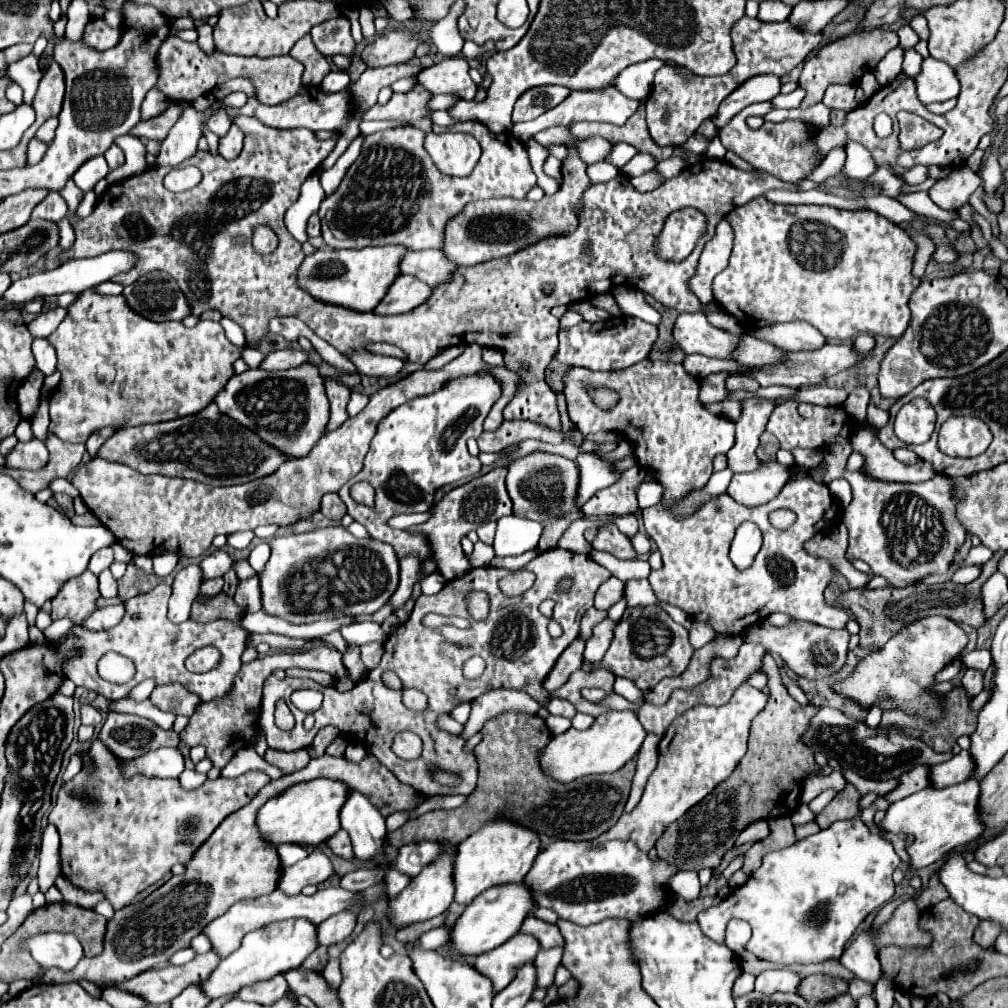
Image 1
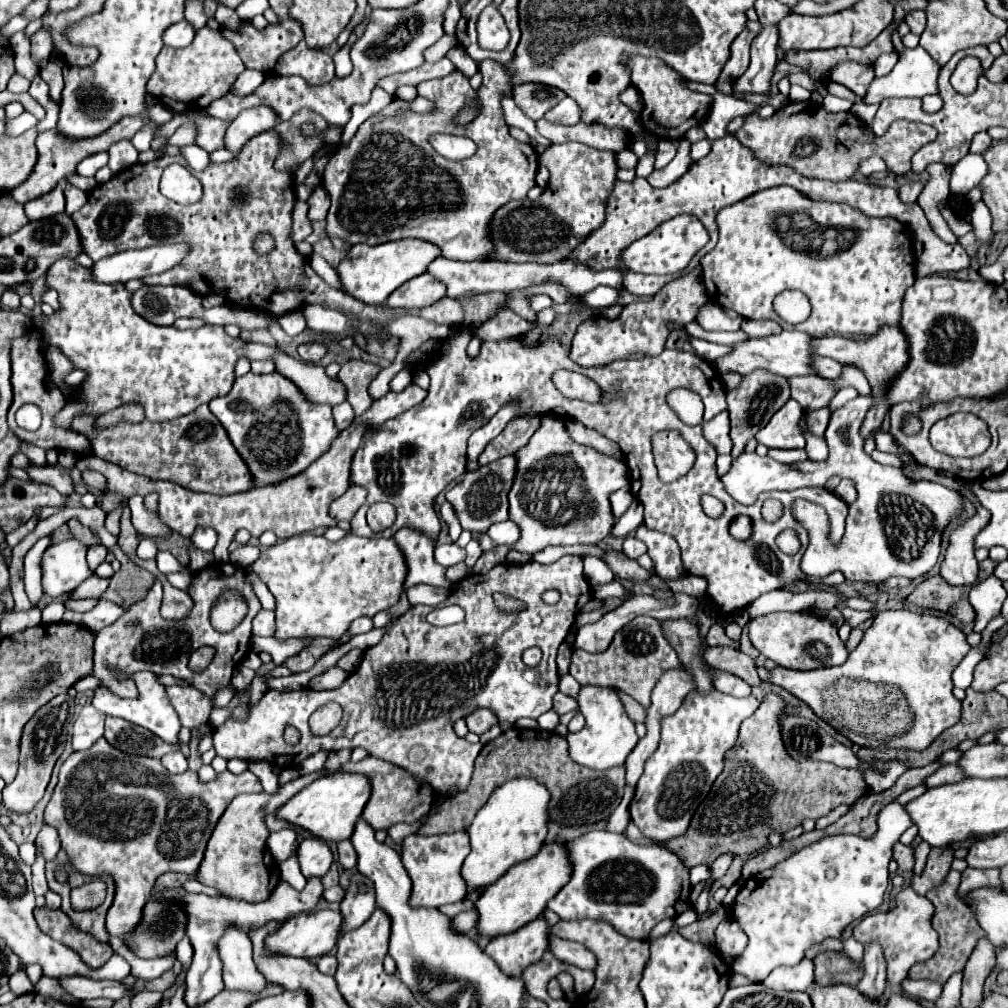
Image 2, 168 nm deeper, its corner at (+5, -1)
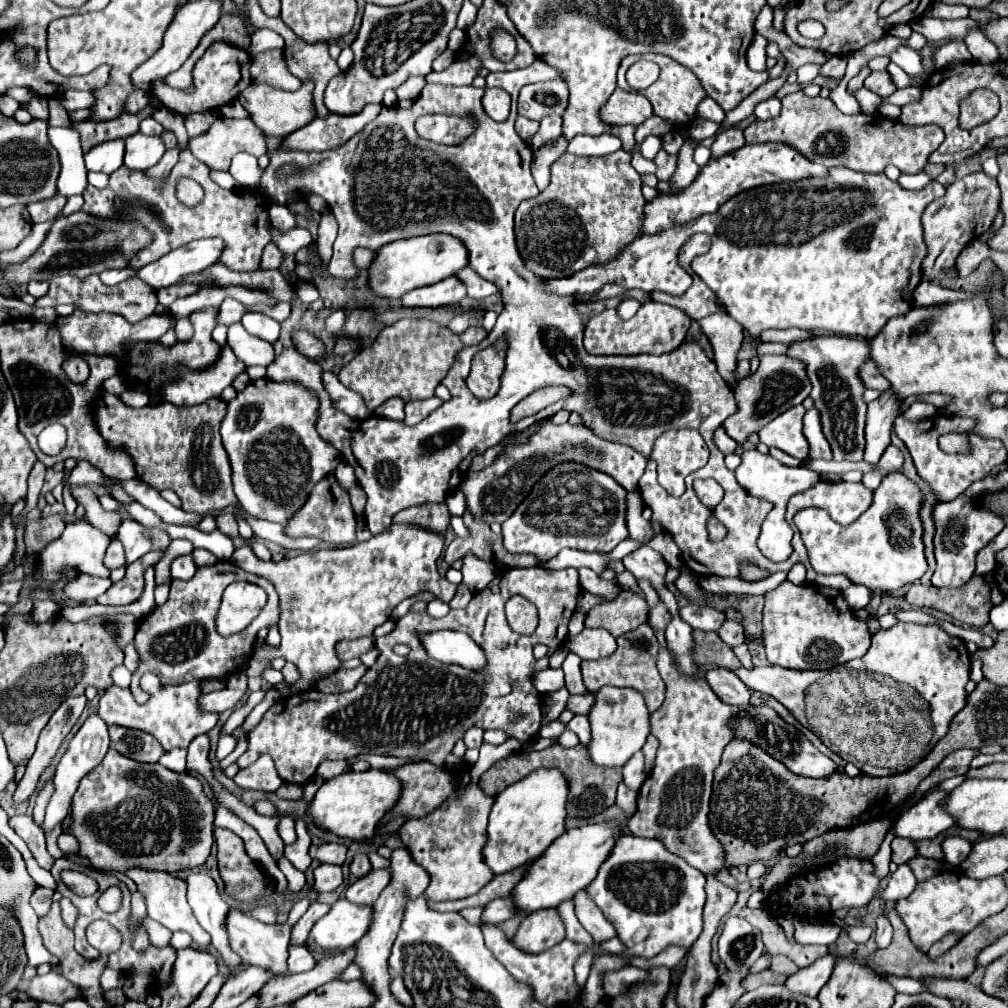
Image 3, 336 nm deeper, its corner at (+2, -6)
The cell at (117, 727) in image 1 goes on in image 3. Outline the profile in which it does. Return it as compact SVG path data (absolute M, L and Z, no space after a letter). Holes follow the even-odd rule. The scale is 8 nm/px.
M111 725L109 737L111 737L111 749L139 763L157 763L159 757L165 753L165 749L157 743L157 739L153 739L153 735L143 731Z

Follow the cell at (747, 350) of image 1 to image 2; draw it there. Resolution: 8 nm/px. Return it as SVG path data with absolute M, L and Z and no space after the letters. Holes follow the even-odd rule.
M816 356L814 358L814 368L818 370L818 374L822 378L830 378L830 380L838 380L842 376L842 364L832 360L832 358L822 358L822 356Z

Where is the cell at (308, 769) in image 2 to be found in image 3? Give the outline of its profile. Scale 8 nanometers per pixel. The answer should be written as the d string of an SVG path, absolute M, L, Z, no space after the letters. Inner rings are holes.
M323 761L319 765L319 769L317 769L317 775L327 781L327 779L333 779L333 777L345 773L347 769L349 769L347 767L347 761Z

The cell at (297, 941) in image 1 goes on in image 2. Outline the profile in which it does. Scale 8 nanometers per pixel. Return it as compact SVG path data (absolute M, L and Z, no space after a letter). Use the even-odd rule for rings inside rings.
M316 910L316 912L310 912L310 914L296 914L292 916L290 920L286 920L282 924L282 928L266 938L266 946L274 952L282 952L282 954L288 954L288 956L298 956L298 958L318 958L318 956L324 956L328 954L338 938L340 938L340 932L342 932L342 912L340 910Z

